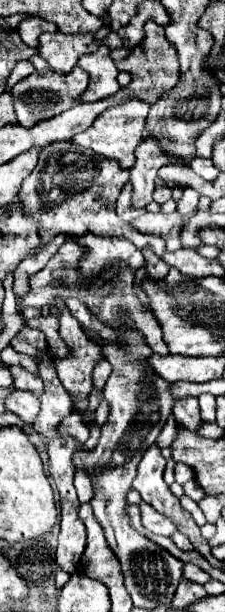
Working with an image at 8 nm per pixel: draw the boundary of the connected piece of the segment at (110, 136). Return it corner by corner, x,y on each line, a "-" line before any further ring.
133,97
131,101
123,101
121,105
115,105
115,107
109,107
107,111
103,111
93,121
93,125
89,129
85,129
83,133
75,135
71,139
71,143
87,147
101,157
117,159
123,169
129,169
135,163
133,151
135,151
137,143
141,141
141,133
143,133
145,121
147,121
147,113
149,113
149,105
145,101
139,101
139,97

